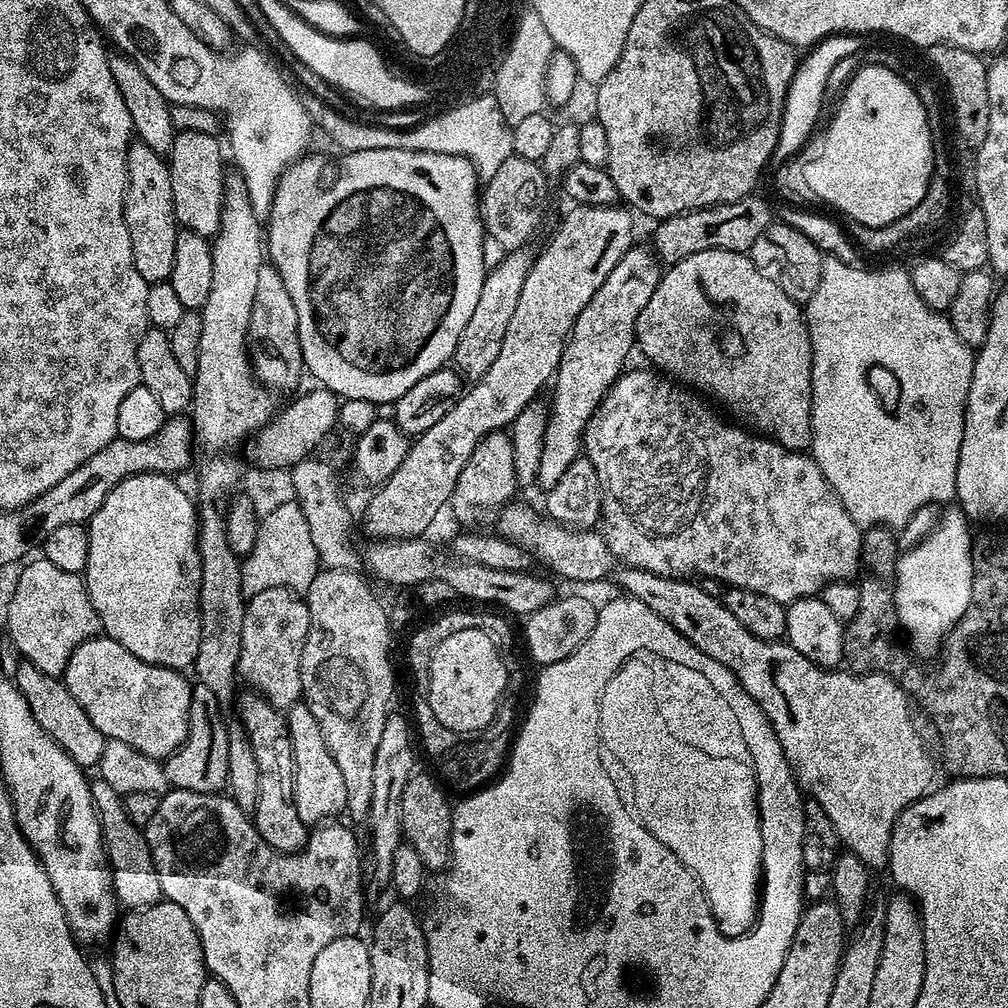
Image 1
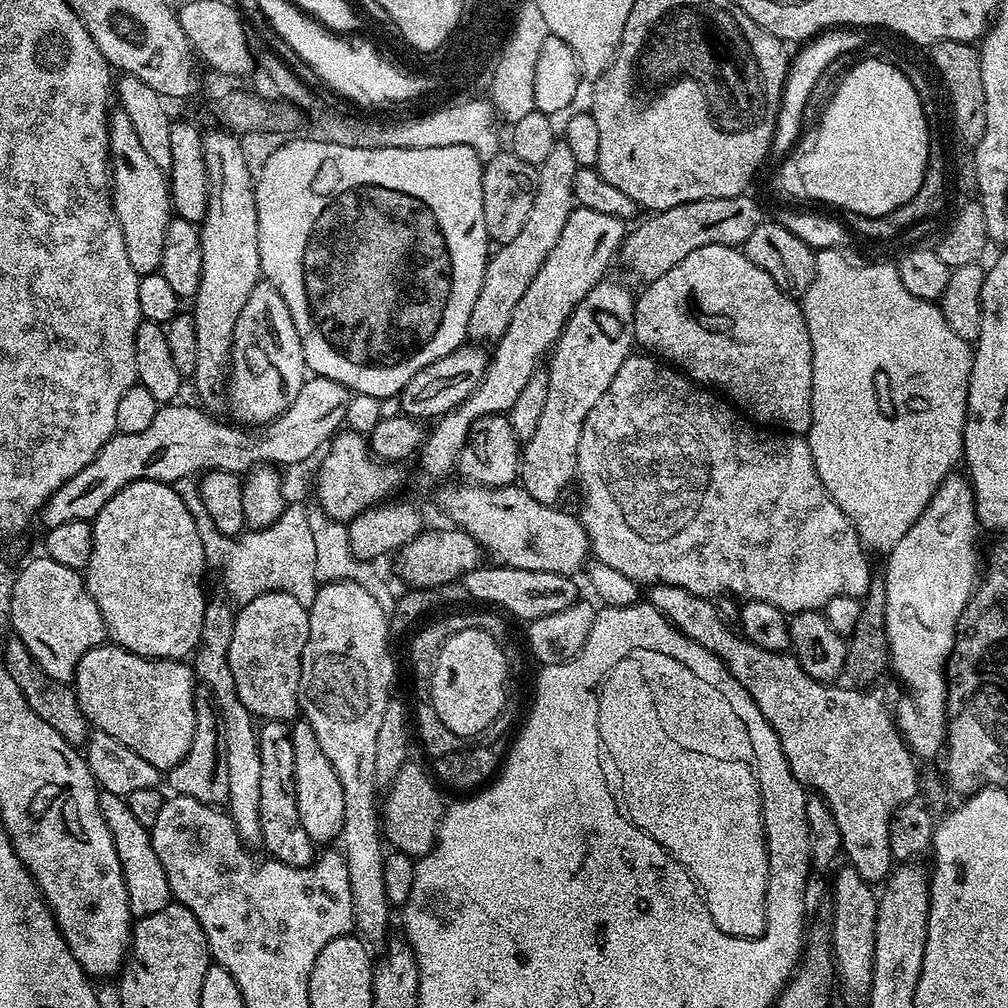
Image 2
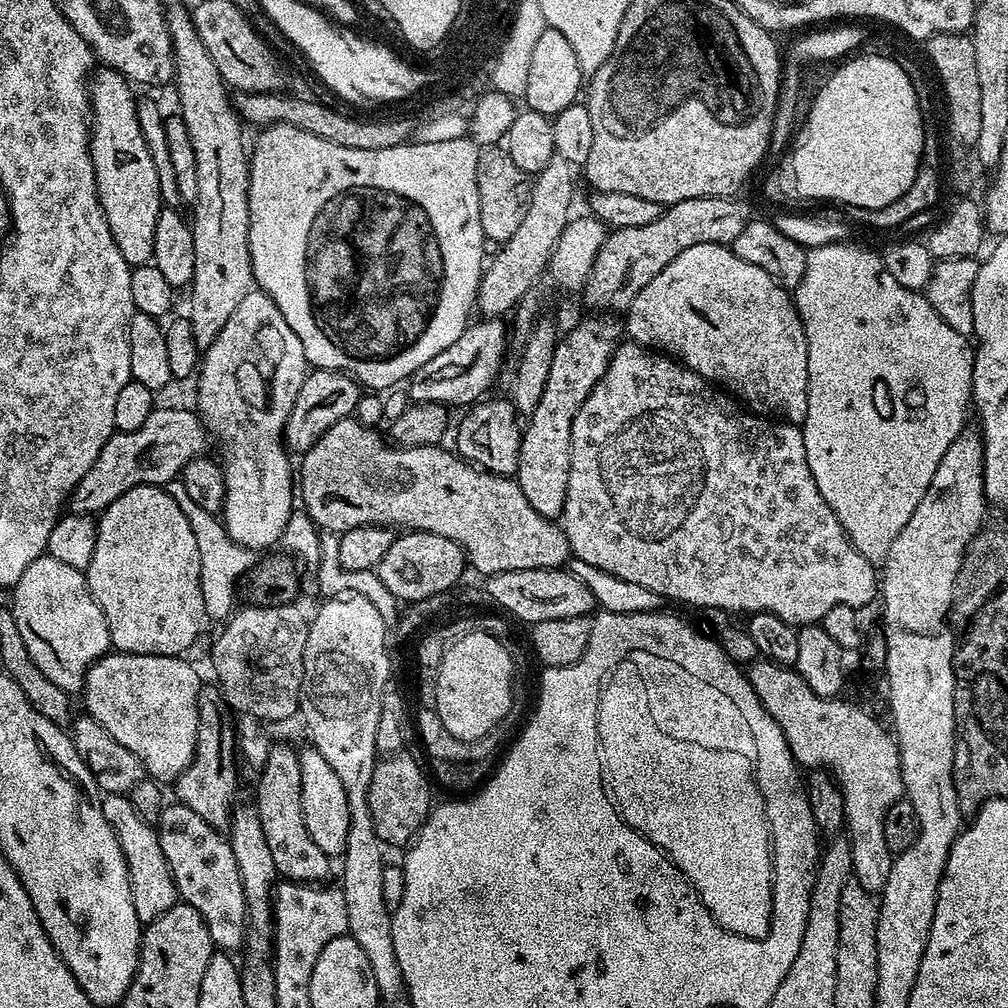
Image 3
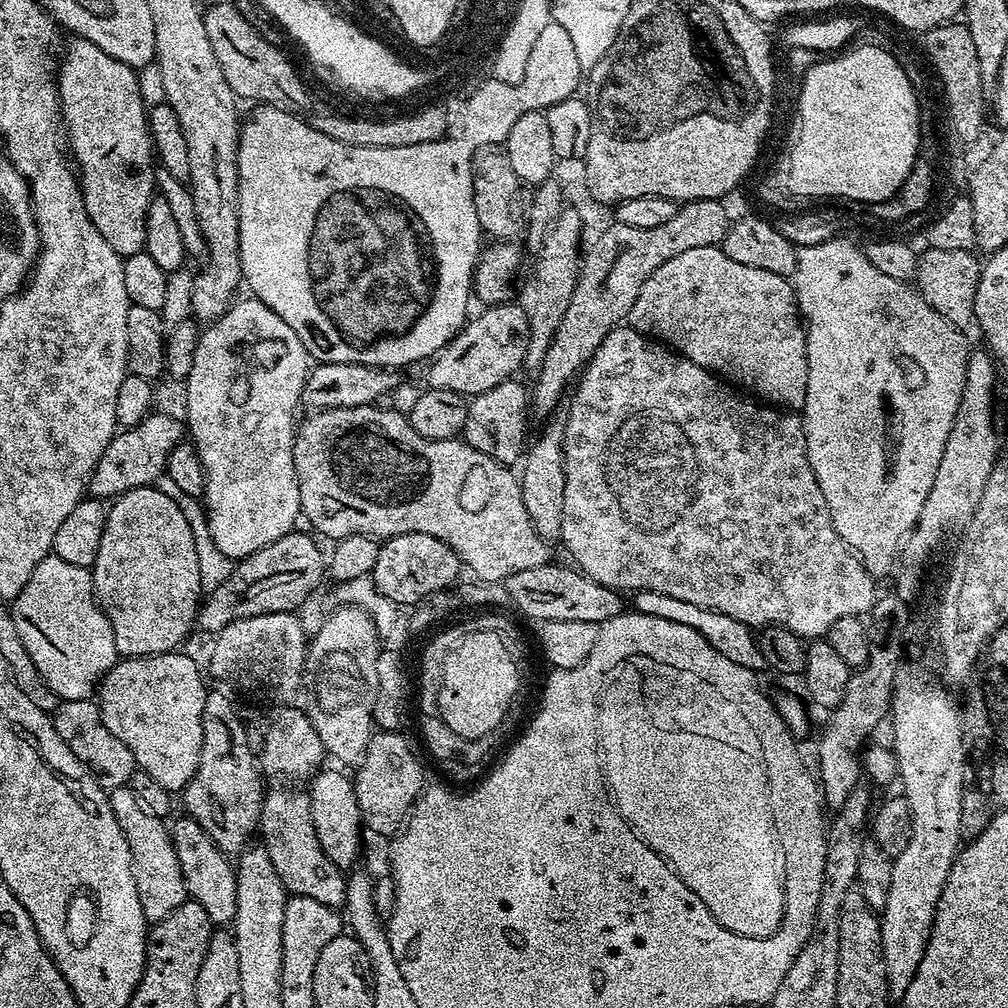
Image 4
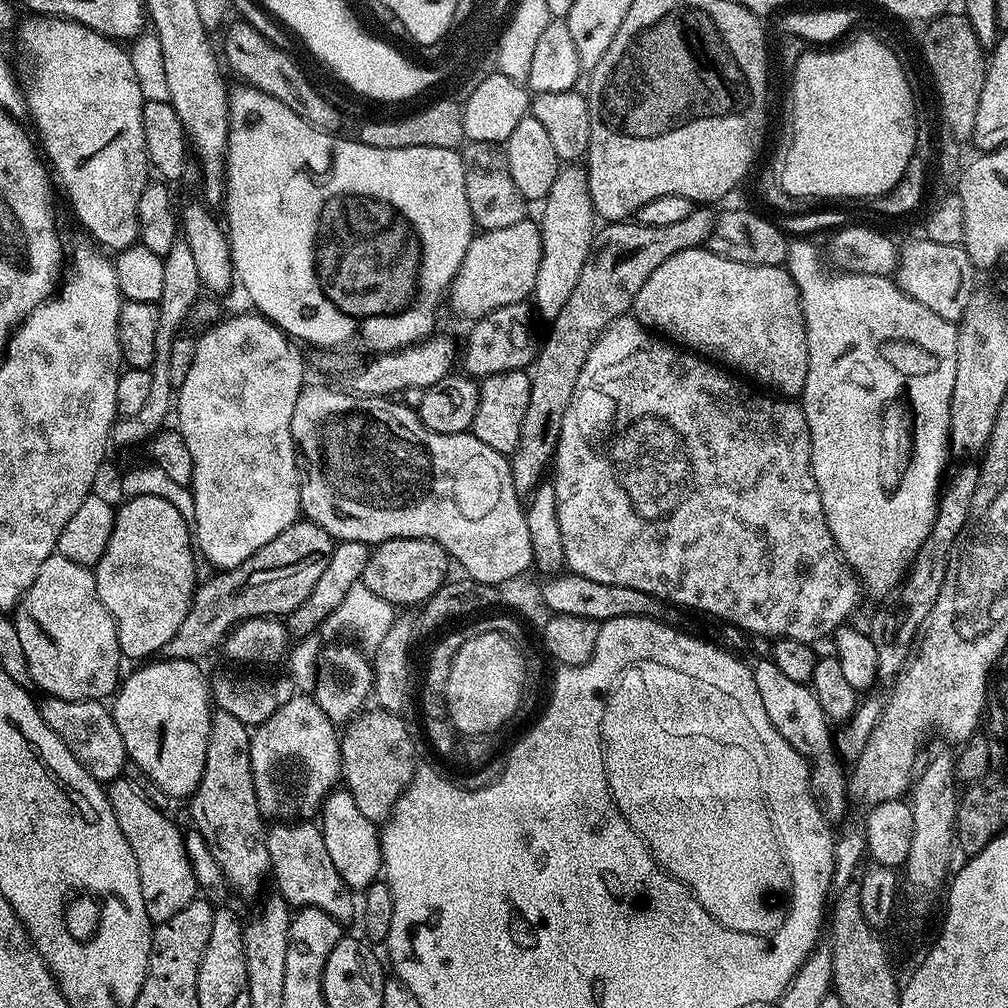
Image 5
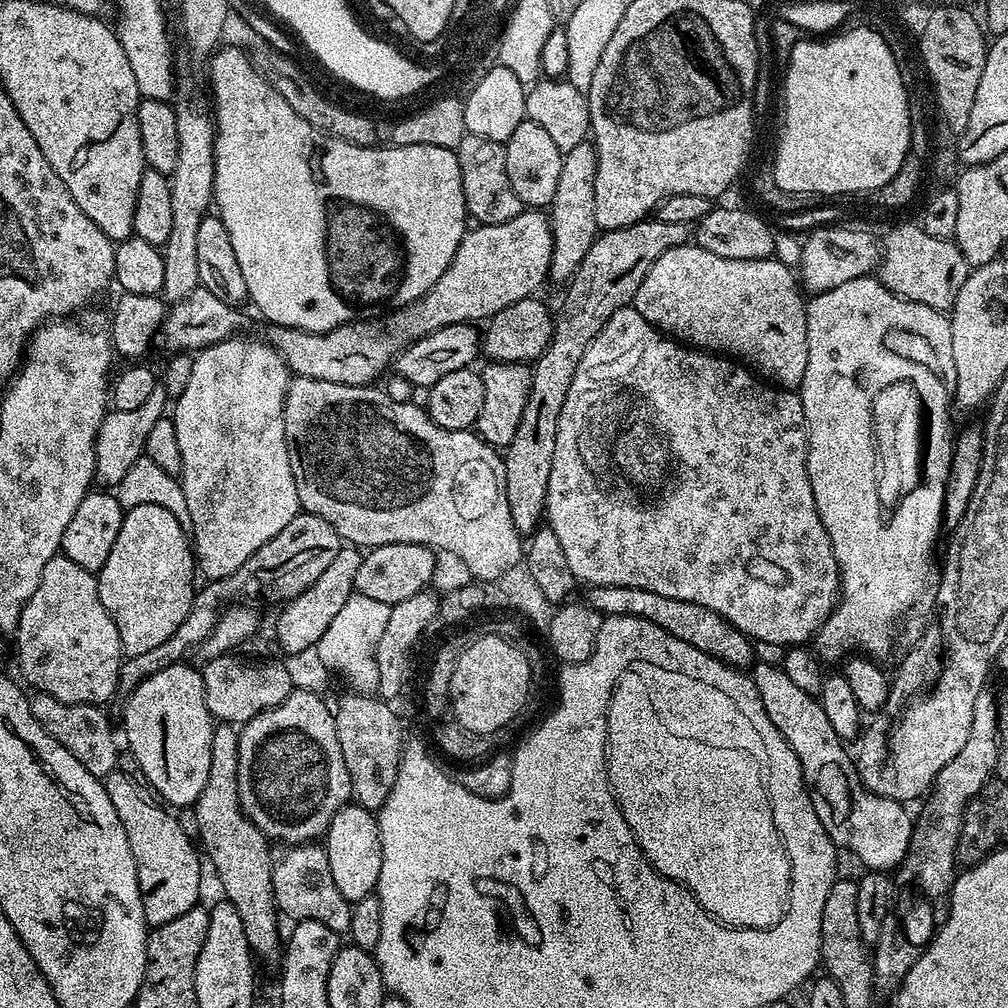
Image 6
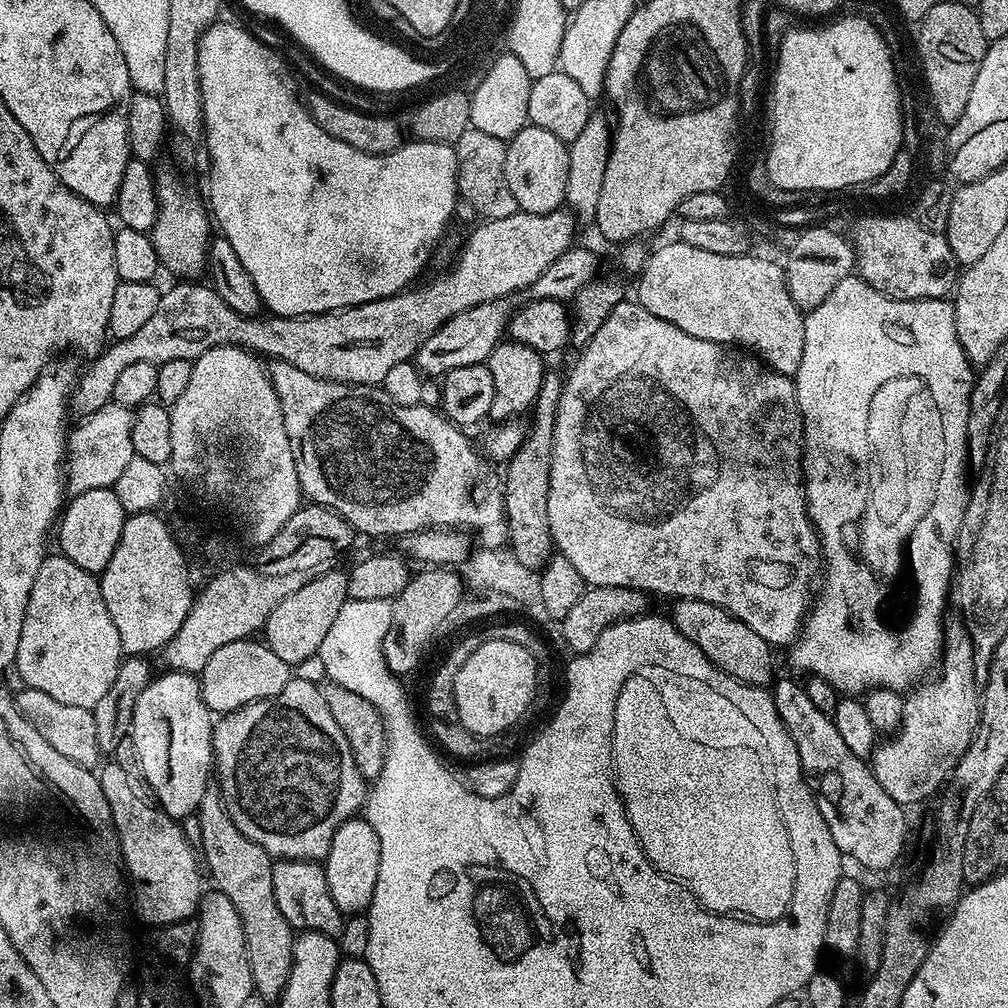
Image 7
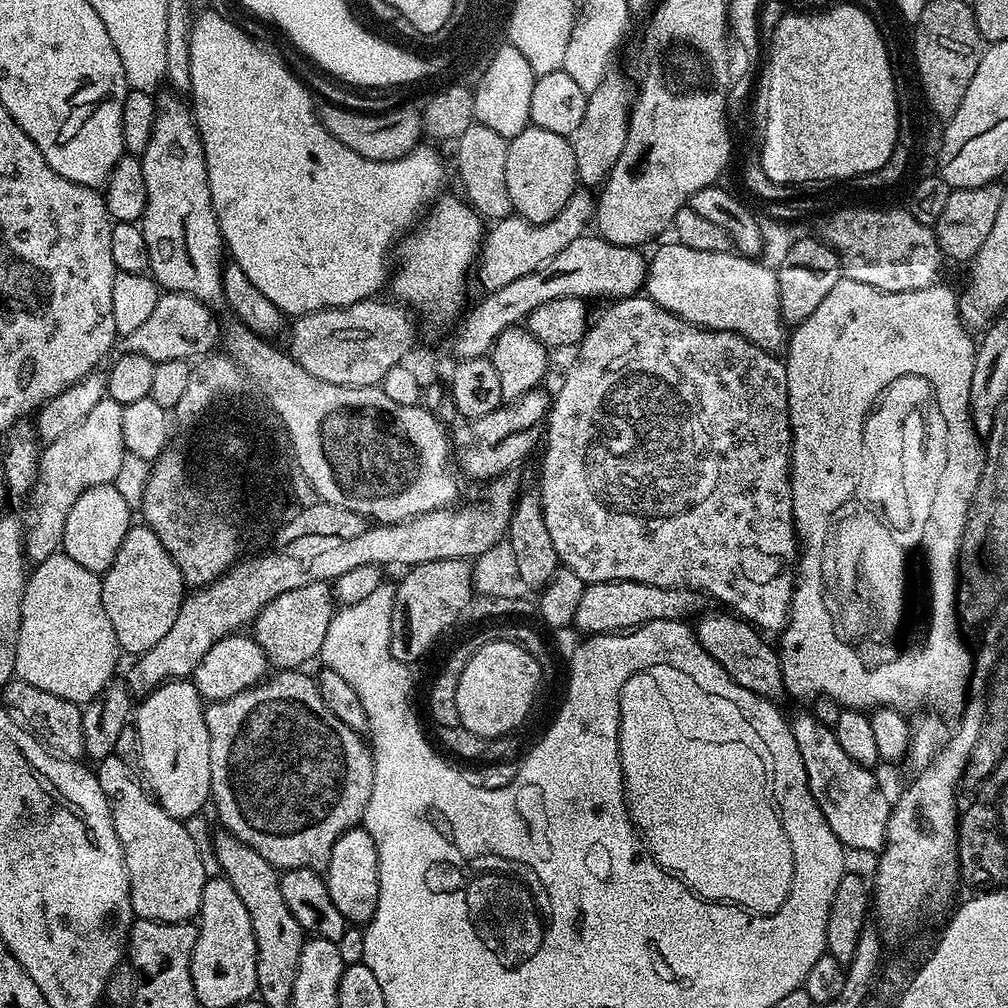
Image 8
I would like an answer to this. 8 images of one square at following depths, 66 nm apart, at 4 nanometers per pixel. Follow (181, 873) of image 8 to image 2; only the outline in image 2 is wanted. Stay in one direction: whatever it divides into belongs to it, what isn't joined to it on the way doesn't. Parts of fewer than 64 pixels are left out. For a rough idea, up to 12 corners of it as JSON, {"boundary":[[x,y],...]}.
{"boundary":[[101,791],[133,917],[173,903],[151,831]]}

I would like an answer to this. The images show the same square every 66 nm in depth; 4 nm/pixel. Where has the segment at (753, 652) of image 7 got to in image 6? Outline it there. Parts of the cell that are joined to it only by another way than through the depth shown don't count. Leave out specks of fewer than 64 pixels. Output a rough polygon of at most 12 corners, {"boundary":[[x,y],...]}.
{"boundary":[[592,586],[586,603],[637,616],[741,670],[753,641],[726,618],[630,586]]}

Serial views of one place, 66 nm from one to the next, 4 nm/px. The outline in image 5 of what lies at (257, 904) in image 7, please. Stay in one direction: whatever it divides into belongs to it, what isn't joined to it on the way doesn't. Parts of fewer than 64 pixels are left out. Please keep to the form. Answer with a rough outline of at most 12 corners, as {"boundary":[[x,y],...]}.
{"boundary":[[213,711],[190,803],[227,887],[270,872],[249,725]]}

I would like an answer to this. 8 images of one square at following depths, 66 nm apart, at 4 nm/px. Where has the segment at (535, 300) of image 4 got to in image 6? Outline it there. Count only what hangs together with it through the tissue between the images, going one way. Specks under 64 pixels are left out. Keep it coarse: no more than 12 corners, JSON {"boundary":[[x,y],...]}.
{"boundary":[[596,150],[563,153],[550,205],[551,279],[596,241]]}

